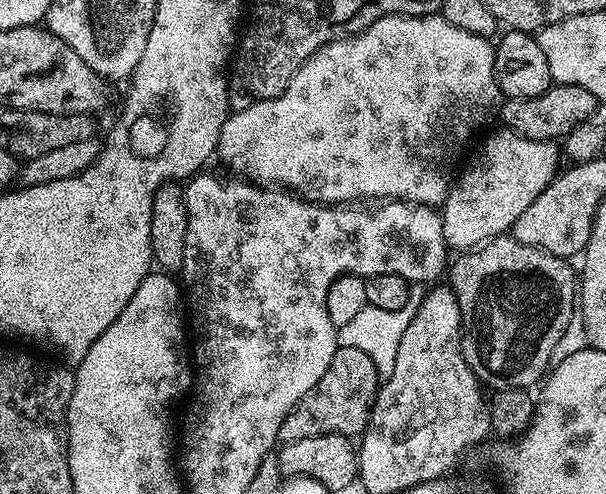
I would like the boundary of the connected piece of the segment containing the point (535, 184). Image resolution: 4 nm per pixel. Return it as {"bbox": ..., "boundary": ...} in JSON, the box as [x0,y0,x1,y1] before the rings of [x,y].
{"bbox":[441,131,561,249],"boundary":[[[498,131],[484,142],[471,168],[465,169],[463,177],[452,183],[447,199],[441,205],[448,249],[478,248],[495,236],[510,233],[521,213],[535,201],[541,190],[549,187],[560,171],[561,148],[558,143],[530,140],[515,132]]]}

